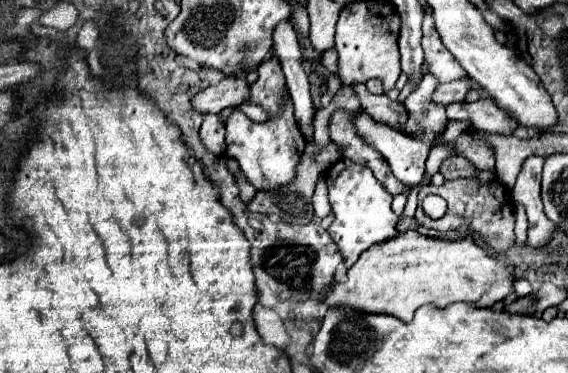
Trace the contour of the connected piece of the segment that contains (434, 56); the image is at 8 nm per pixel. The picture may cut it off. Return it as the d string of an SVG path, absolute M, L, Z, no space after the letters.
M424 16L422 20L422 48L424 48L424 62L428 64L428 74L432 74L440 84L452 82L456 78L466 78L470 82L470 88L476 88L476 82L472 82L466 74L464 68L452 58L452 54L444 48L440 36L436 34L434 22L430 16Z

